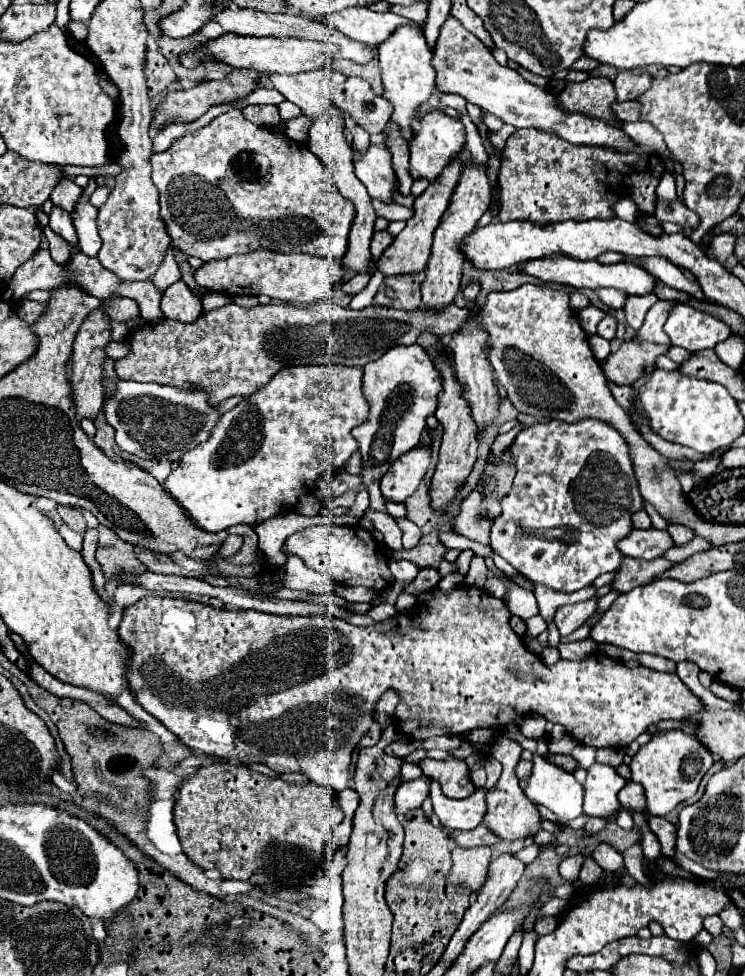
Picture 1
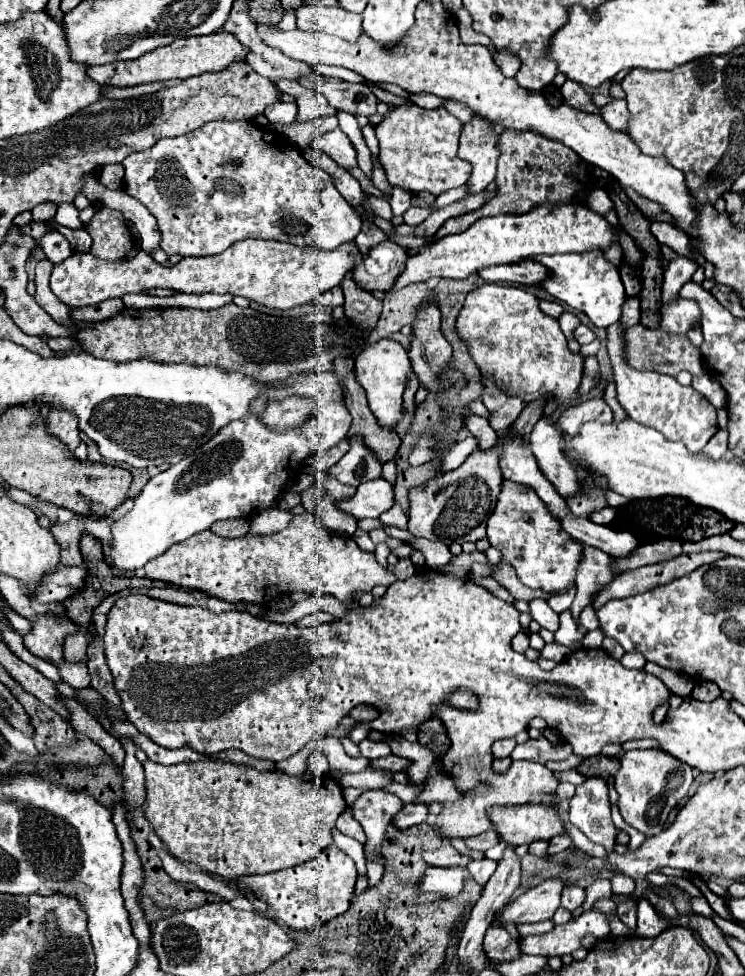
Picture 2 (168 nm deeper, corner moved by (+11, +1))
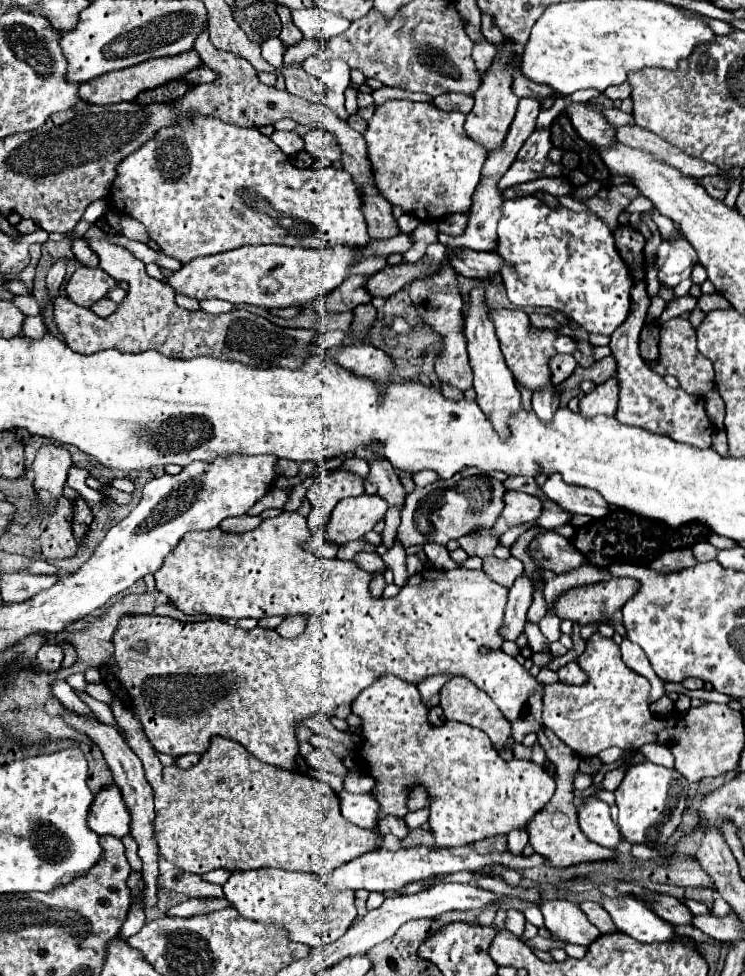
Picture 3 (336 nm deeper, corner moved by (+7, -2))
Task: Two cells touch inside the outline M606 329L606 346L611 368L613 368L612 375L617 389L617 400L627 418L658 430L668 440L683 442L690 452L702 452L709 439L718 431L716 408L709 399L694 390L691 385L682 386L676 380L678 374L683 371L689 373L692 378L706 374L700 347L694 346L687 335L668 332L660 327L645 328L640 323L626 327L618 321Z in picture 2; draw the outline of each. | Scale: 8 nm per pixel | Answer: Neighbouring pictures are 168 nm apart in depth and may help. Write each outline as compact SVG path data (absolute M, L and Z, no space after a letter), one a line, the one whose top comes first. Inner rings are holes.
M618 321L606 329L606 346L613 368L617 400L627 418L658 430L668 440L683 442L690 452L702 452L709 439L718 431L714 404L691 385L682 386L676 377L630 367L625 357L623 341L627 327Z
M638 323L627 327L623 341L625 357L630 367L637 370L660 372L672 377L677 377L683 371L689 373L692 378L706 374L701 349L694 346L687 335L668 332L660 327L645 328Z

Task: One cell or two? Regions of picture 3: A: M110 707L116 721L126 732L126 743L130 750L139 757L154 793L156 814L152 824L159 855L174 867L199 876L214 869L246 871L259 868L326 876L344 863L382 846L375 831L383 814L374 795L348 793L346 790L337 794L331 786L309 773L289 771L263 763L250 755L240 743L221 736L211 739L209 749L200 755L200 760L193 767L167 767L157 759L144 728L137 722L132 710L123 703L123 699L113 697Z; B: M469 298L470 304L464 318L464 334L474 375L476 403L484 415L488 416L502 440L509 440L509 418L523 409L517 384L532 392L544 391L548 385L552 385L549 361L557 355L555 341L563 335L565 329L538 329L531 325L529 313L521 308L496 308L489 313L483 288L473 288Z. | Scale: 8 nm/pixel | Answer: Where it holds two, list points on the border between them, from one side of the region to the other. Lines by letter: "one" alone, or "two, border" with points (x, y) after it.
A: two, border (338, 794), (337, 801), (342, 816), (358, 826), (374, 831)
B: two, border (490, 313), (490, 321), (494, 327), (500, 351), (506, 366), (512, 372), (516, 384)

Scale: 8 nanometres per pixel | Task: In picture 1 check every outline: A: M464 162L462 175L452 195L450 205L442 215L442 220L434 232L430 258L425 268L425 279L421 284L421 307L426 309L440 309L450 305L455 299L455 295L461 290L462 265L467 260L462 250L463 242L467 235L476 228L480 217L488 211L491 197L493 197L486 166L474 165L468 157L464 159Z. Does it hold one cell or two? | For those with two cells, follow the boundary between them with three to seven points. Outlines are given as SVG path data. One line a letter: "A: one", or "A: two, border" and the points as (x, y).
A: one

